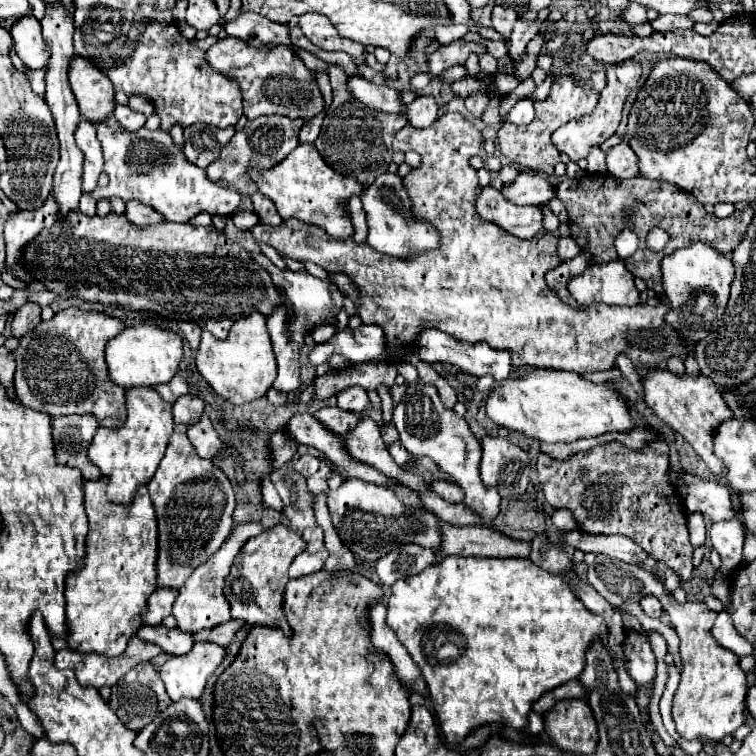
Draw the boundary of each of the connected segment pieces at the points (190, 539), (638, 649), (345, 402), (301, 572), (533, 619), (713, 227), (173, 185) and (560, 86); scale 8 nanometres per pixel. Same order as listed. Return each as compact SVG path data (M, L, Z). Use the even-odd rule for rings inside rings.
M174 433L170 437L166 455L146 487L158 521L156 587L180 589L192 569L210 559L230 535L232 511L236 507L234 489L220 467L198 457L186 433Z
M630 631L624 645L624 653L626 653L626 673L630 673L638 689L648 689L656 677L656 659L650 641Z
M360 385L348 387L348 389L338 393L338 407L342 411L350 411L350 413L358 413L360 415L360 413L364 413L364 405L368 405L368 403L370 403L368 393Z
M314 527L314 529L306 529L302 533L304 541L306 541L306 549L292 561L290 565L290 579L298 579L316 571L324 569L324 561L328 557L324 541L322 541L322 529Z
M446 557L442 563L438 565L430 565L426 567L422 573L414 575L414 577L406 577L406 579L398 579L392 585L392 595L388 597L388 615L386 621L388 625L396 631L400 643L408 649L408 653L412 655L412 659L416 661L416 665L422 671L422 677L428 685L430 691L430 699L434 703L436 715L440 719L440 729L446 737L448 743L458 743L462 741L474 727L480 727L484 723L492 723L492 721L500 721L510 729L522 729L528 723L528 713L532 703L544 695L546 691L576 679L582 669L584 669L584 653L590 645L590 641L600 635L606 633L606 623L602 621L602 617L590 613L582 601L570 591L568 583L560 577L560 575L552 575L540 567L536 567L530 559L522 559L522 557L508 557L508 559L494 559L494 557Z
M584 175L580 179L568 179L564 177L562 183L556 187L556 197L564 203L570 221L570 237L576 241L580 251L586 251L592 255L594 263L606 263L606 261L618 261L618 253L614 249L614 237L624 229L636 231L640 245L636 251L636 263L630 263L630 271L636 277L642 277L650 289L656 291L656 297L664 297L662 293L662 273L660 273L660 261L664 255L688 247L694 241L704 241L712 245L718 253L732 253L734 247L742 241L746 235L746 229L752 221L752 207L746 205L740 213L734 211L726 219L716 217L714 213L706 213L704 205L694 201L686 191L682 191L676 185L670 185L666 181L652 181L644 177L624 179L620 183L612 183L606 175ZM636 197L636 201L634 201ZM652 227L660 227L670 235L668 247L662 253L650 251L646 247L646 235Z
M108 117L98 125L98 141L104 151L104 173L110 183L104 189L96 189L94 193L86 193L79 202L79 209L88 216L94 215L94 203L108 197L120 197L122 201L138 199L162 213L168 221L186 223L196 211L208 211L210 215L230 215L240 205L240 193L222 187L210 181L204 169L190 165L186 161L184 151L178 149L168 131L156 129L150 131L146 127L140 133L126 133L118 125L114 117Z
M560 77L554 81L553 88L544 101L534 101L536 117L532 123L528 125L514 125L510 121L504 123L504 131L498 131L498 149L508 161L530 167L532 171L550 177L554 173L554 165L560 161L560 151L550 139L552 133L570 119L578 119L592 113L596 103L598 103L598 91L594 91L588 85L578 85L572 77Z

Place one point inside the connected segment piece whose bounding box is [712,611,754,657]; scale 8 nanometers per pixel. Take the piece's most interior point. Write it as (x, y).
(724, 632)

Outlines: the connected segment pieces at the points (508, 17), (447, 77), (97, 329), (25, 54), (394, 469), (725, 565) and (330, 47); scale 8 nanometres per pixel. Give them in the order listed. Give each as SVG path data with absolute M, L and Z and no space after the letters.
M498 5L492 9L492 27L498 33L502 33L506 39L510 37L510 31L512 31L516 19L518 19L518 13L514 9L504 9Z
M454 66L444 70L438 78L441 81L454 82L463 77L467 77L467 70L464 66Z
M68 307L58 311L50 321L42 321L36 329L20 337L18 349L12 353L16 359L16 373L14 373L14 389L16 397L22 405L48 413L52 417L60 415L94 415L98 425L108 429L118 429L126 421L126 391L110 381L104 361L104 347L106 341L120 333L124 323L120 319L110 317L102 311L82 311L78 307Z
M20 17L12 25L14 49L28 69L44 69L50 49L42 39L40 23L36 17Z
M362 417L358 421L358 425L350 433L346 433L342 439L344 439L346 453L350 457L354 457L356 461L362 461L362 463L386 473L388 477L394 477L396 481L404 483L412 491L418 491L418 493L430 491L430 487L426 485L426 481L422 481L422 477L412 475L410 471L404 471L402 467L396 465L396 461L390 457L386 445L382 443L380 427L376 421Z
M734 517L730 521L718 521L712 523L708 531L712 547L722 557L722 575L730 575L742 561L742 545L744 545L744 527Z
M320 13L302 15L300 29L314 45L318 45L324 51L344 51L354 59L358 59L364 53L364 47L360 43L340 37L338 31L334 29L334 25L330 25L330 19Z

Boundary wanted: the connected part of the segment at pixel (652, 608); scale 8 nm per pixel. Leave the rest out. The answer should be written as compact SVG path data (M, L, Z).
M648 595L642 597L640 607L644 609L644 613L648 617L660 617L660 613L662 613L662 605L660 605L660 601L656 597L648 597Z

